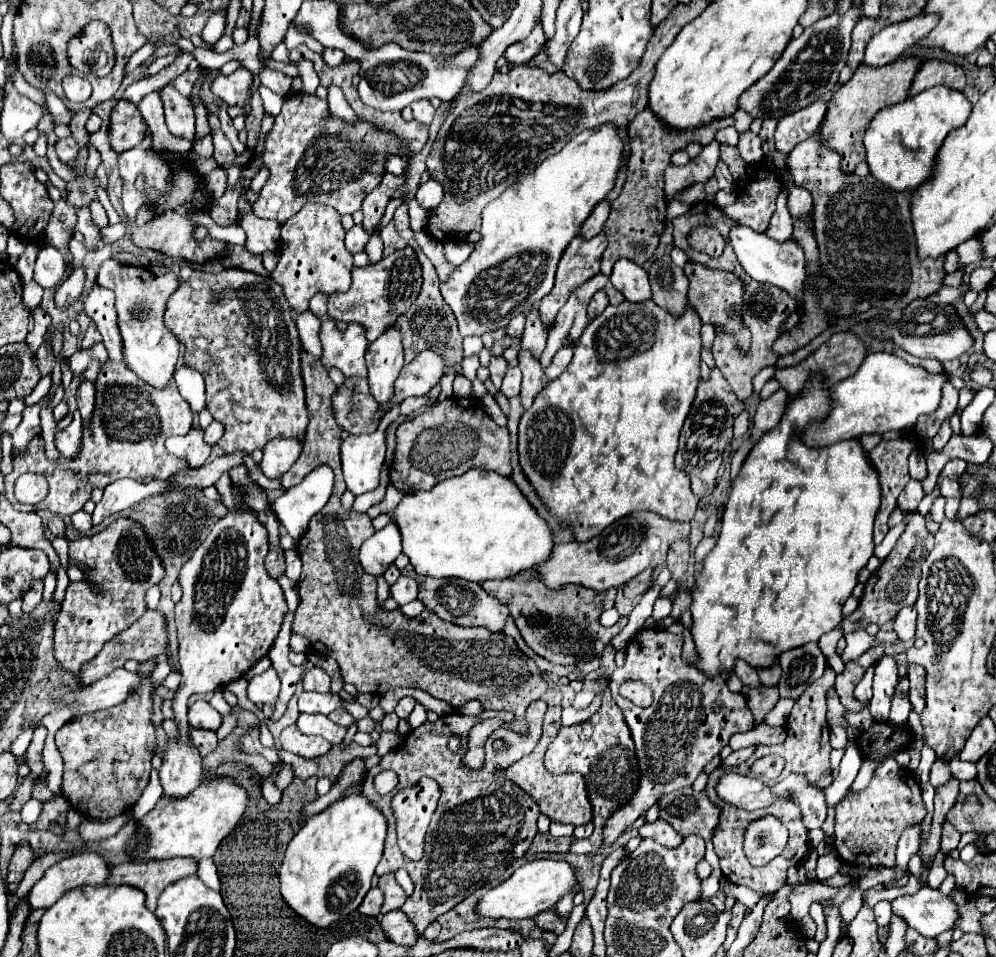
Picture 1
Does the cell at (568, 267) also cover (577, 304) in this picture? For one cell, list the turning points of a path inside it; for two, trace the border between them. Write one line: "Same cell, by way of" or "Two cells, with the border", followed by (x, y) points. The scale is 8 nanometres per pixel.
Two cells, with the border (554, 323), (559, 310), (567, 303), (569, 296), (575, 291), (575, 288), (578, 288), (581, 284), (586, 283), (587, 280), (600, 273)

